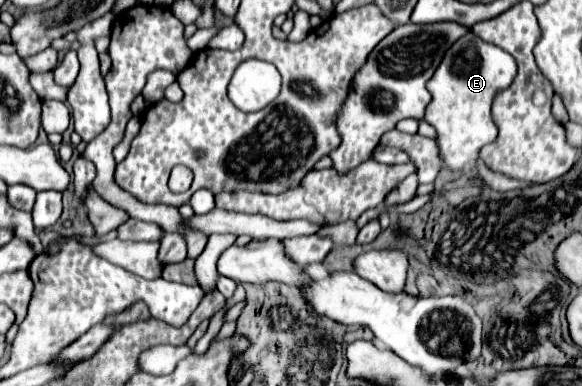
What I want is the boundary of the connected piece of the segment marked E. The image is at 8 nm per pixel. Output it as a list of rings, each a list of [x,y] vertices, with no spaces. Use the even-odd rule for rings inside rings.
[[[472,31],[446,51],[440,67],[426,83],[432,93],[432,103],[428,105],[424,121],[436,129],[440,159],[452,173],[462,173],[466,167],[474,167],[480,157],[480,149],[496,141],[498,129],[492,121],[492,103],[494,97],[514,81],[514,77],[516,63],[512,55],[496,45],[482,43],[480,37],[472,35]]]

